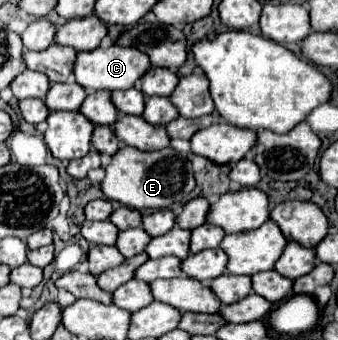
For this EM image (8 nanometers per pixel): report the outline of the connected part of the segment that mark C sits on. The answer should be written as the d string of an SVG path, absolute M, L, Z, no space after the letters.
M110 45L110 47L98 47L94 51L82 51L76 55L74 61L74 77L76 83L88 91L100 91L100 89L130 89L134 87L134 83L146 73L150 61L144 53L140 53L138 49L132 47L118 47L118 45Z

